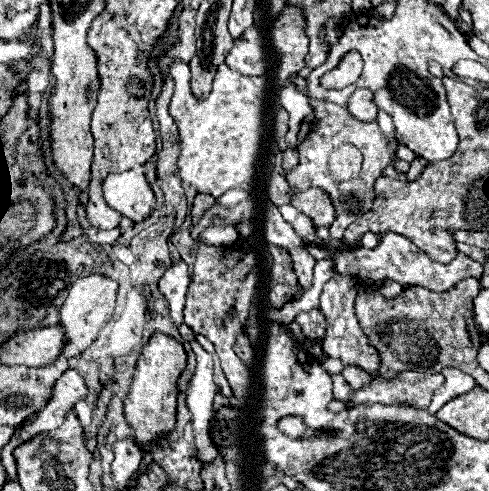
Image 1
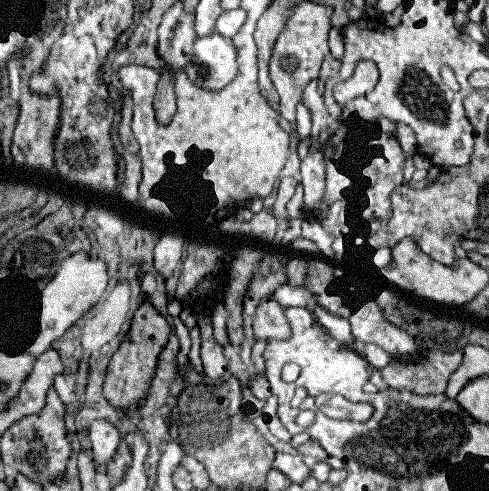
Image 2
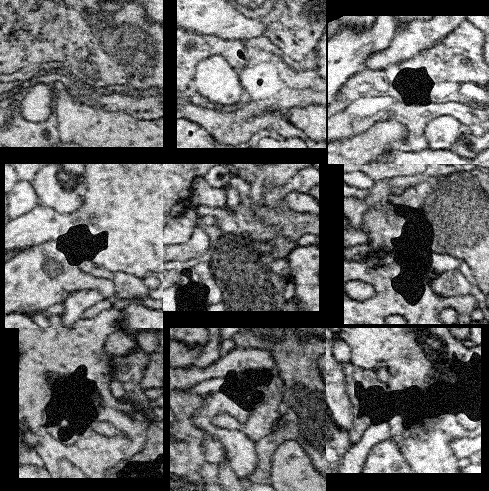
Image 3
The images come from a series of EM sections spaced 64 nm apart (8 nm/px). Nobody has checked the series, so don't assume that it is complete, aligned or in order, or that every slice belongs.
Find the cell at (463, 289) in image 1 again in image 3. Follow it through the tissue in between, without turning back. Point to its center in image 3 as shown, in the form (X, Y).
(255, 297)

